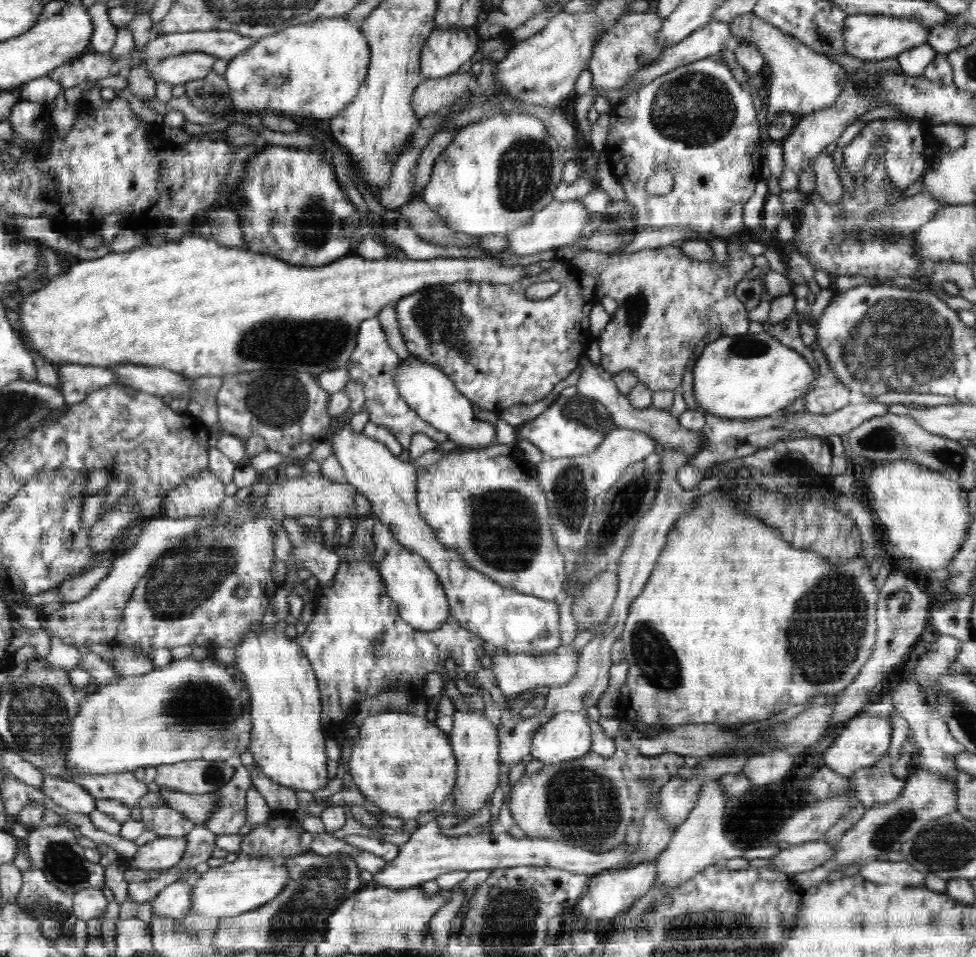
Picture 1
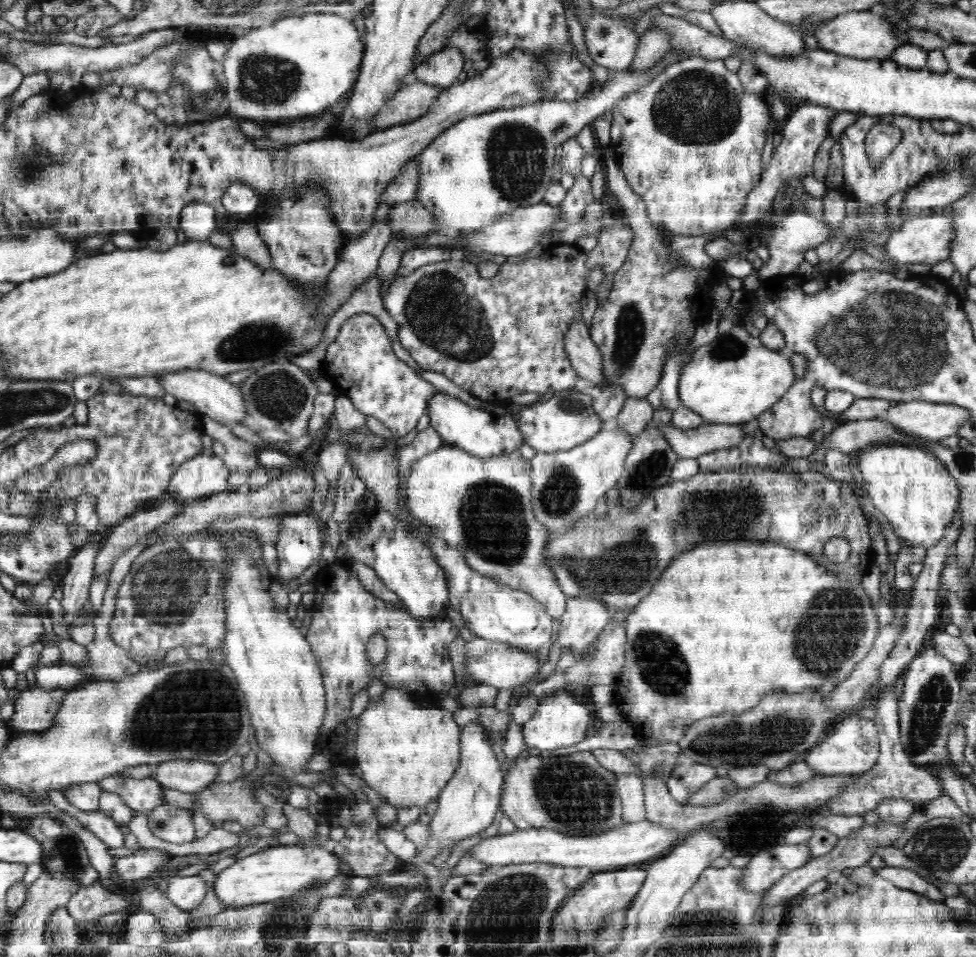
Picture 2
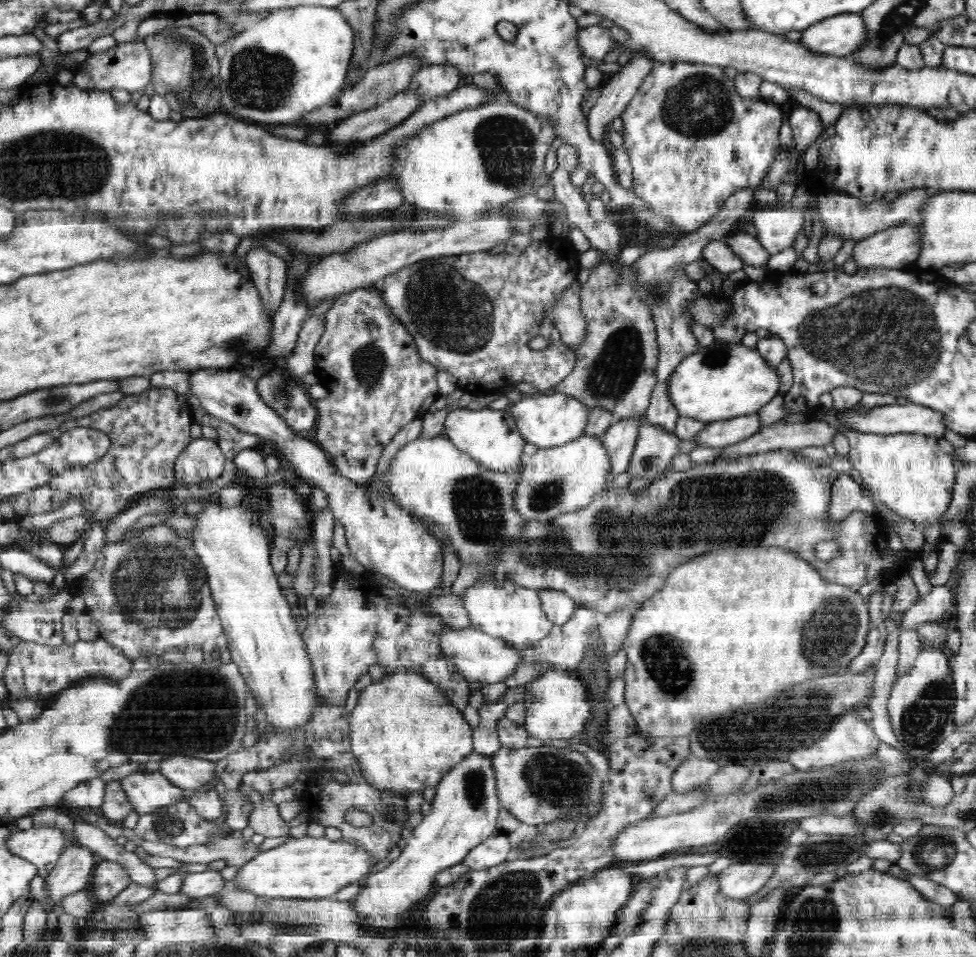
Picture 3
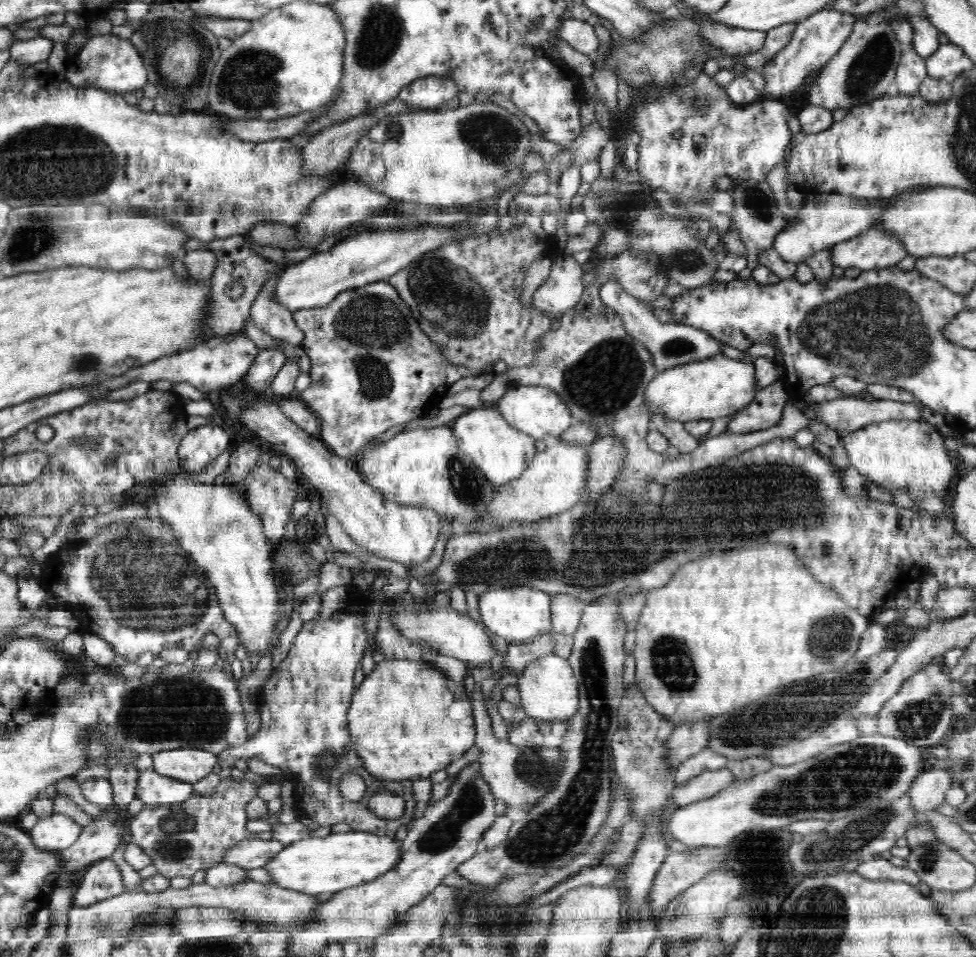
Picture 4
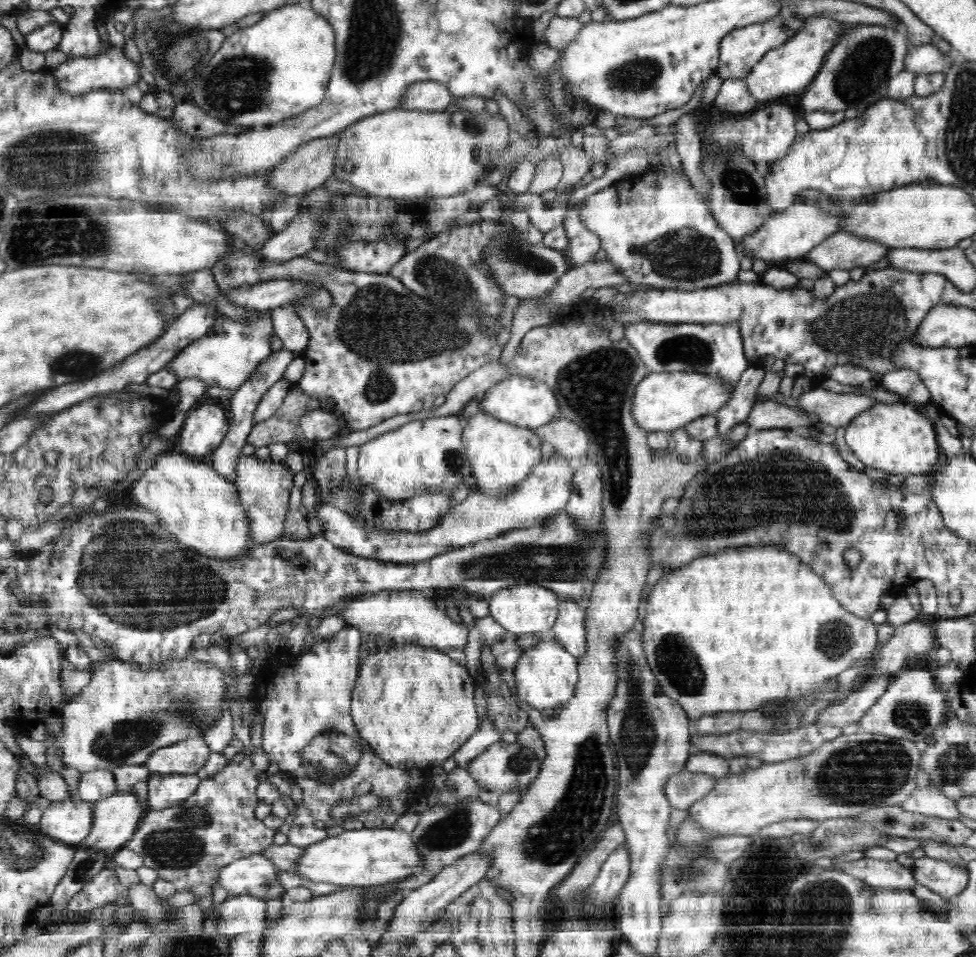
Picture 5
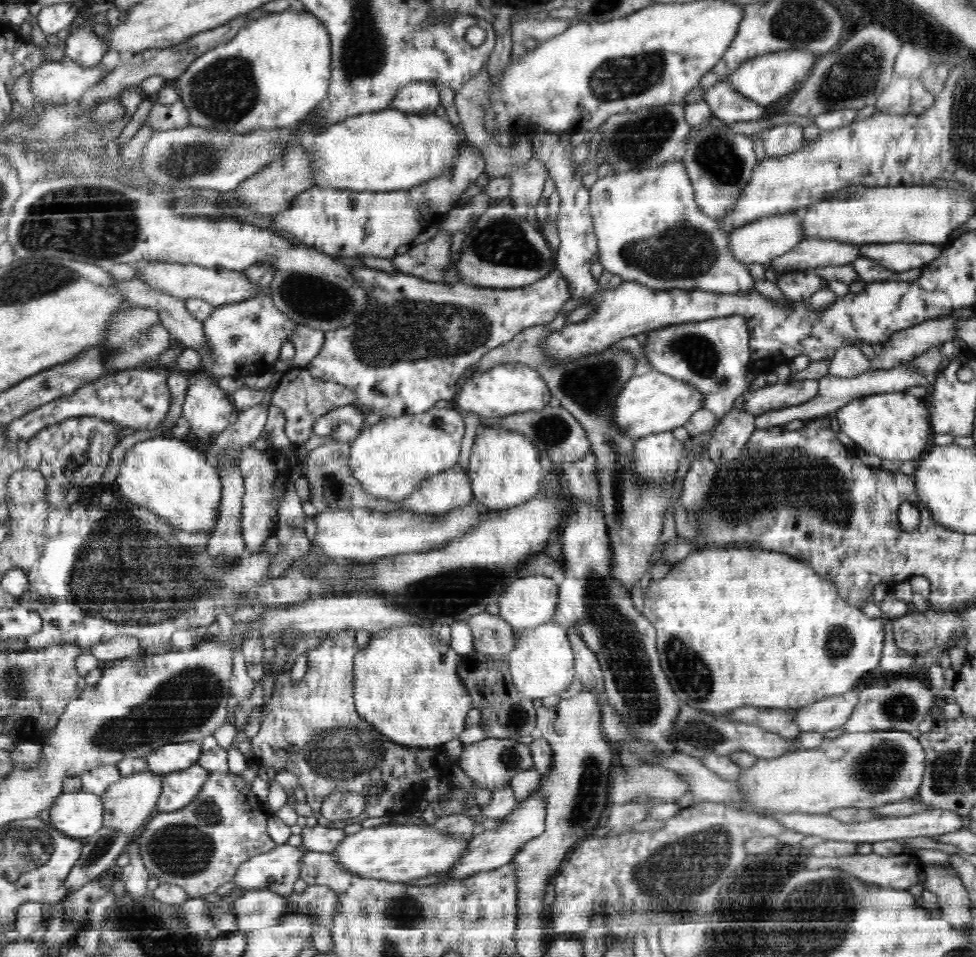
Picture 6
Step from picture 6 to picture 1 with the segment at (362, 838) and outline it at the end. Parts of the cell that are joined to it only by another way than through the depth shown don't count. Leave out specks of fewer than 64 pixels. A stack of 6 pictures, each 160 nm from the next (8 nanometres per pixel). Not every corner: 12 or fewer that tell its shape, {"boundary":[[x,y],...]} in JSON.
{"boundary":[[238,856],[193,884],[191,909],[226,918],[287,885],[286,862]]}

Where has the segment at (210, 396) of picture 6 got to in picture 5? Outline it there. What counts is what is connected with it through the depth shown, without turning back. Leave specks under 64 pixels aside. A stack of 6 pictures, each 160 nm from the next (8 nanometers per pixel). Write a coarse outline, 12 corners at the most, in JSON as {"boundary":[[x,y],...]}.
{"boundary":[[214,402],[189,412],[176,446],[188,456],[212,454],[228,428]]}

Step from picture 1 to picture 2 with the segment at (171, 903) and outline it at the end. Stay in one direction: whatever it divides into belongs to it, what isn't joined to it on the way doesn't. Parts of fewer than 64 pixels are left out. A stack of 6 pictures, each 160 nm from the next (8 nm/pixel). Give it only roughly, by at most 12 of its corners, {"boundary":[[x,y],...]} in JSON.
{"boundary":[[198,875],[170,876],[165,895],[183,911],[210,886]]}

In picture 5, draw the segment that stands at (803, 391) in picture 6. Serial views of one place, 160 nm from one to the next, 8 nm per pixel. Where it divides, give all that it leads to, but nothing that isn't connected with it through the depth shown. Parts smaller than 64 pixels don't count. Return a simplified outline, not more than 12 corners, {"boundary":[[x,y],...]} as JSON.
{"boundary":[[820,390],[804,394],[801,409],[834,428],[878,401],[866,395]]}

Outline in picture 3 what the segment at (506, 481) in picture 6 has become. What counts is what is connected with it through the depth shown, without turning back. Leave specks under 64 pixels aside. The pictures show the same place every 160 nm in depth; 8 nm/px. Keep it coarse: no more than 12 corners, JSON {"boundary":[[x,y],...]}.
{"boundary":[[509,408],[451,410],[444,436],[483,468],[520,472]]}

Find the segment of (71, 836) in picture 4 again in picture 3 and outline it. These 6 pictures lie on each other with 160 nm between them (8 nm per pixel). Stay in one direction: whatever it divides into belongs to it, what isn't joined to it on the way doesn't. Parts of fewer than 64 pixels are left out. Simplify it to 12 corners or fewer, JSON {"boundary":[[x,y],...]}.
{"boundary":[[58,828],[14,829],[6,848],[44,878],[68,844]]}

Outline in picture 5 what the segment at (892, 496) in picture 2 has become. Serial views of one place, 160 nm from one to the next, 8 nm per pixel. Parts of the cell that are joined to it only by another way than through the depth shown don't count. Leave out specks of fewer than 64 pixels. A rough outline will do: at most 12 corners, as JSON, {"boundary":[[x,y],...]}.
{"boundary":[[878,402],[845,427],[862,464],[930,474],[942,455],[931,411]]}

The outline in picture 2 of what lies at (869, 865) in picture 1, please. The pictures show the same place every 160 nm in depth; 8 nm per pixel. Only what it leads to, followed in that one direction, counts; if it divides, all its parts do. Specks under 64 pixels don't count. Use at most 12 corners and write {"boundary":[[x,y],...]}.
{"boundary":[[886,865],[875,874],[898,888],[943,902],[947,897],[936,885],[904,867]]}

